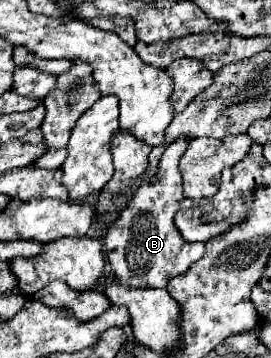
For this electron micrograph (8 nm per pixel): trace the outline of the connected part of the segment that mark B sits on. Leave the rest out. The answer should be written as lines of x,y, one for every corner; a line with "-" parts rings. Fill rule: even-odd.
179,136
179,140
171,142
171,146
167,146
167,150
163,152
161,160
159,160
159,168
155,172
155,180
149,180
147,184
139,186
139,192
135,192
135,196
131,196
127,208
121,212
119,220
107,230
105,236
105,250
109,256
109,264
111,264
111,272
119,278
121,284
125,286
137,286
137,288
165,288
167,282
179,274
185,274
189,270
189,266
193,262
197,262
203,252
205,252
205,244
203,242
187,242
179,236
175,224
173,224
173,216
175,210
179,208
179,202
183,200
183,188
181,188
181,172
179,172
179,158
183,156
183,152
187,150
187,144
191,140
183,140
183,136

